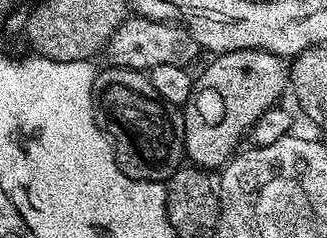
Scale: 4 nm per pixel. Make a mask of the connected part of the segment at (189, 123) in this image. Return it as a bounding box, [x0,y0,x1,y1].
[184,49,288,171]

